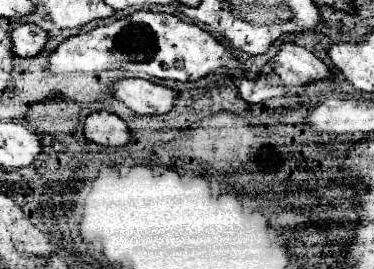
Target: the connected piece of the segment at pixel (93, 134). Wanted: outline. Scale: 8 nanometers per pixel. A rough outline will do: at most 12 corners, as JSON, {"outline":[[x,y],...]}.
{"outline":[[108,111],[84,121],[86,139],[100,145],[124,145],[126,123]]}

